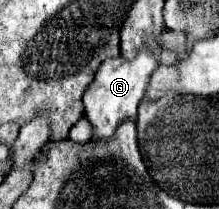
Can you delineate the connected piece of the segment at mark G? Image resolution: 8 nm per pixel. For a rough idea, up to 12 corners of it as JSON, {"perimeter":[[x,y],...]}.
{"perimeter":[[105,60],[83,94],[95,142],[137,118],[159,62]]}

